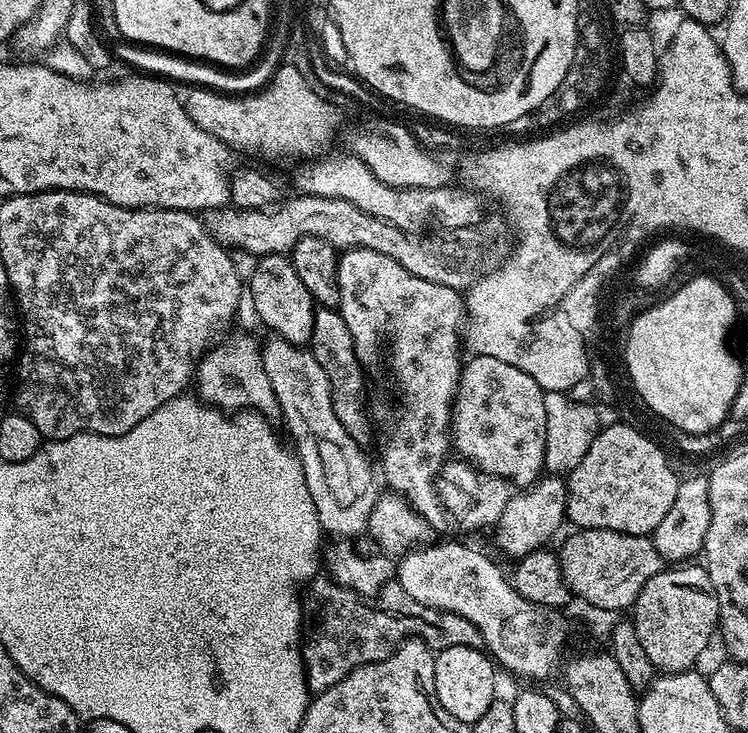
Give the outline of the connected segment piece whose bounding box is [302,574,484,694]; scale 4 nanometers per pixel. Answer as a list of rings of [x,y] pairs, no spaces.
[[[320,574],[315,577],[314,583],[308,590],[308,597],[305,595],[302,600],[302,612],[306,617],[302,624],[302,659],[308,687],[316,694],[325,692],[330,686],[342,682],[342,678],[346,678],[362,666],[382,662],[405,640],[418,637],[429,650],[450,646],[484,648],[482,634],[472,622],[466,622],[466,618],[453,612],[444,612],[440,608],[427,608],[422,606],[422,602],[414,602],[414,598],[410,598],[410,594],[402,590],[399,582],[393,583],[391,587],[381,588],[375,596],[361,596],[359,592],[343,588],[327,575]]]

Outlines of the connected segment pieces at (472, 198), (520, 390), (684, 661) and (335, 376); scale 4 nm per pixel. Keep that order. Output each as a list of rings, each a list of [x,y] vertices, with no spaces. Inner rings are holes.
[[[351,154],[344,156],[318,158],[309,163],[310,167],[302,167],[294,176],[295,191],[305,196],[342,198],[358,206],[364,213],[406,233],[427,233],[434,226],[451,230],[474,225],[484,211],[484,206],[477,202],[479,195],[469,189],[462,190],[450,184],[438,188],[388,187],[380,179],[374,178],[373,172],[360,159]]]
[[[473,355],[472,361],[465,363],[460,370],[460,381],[452,402],[452,423],[450,425],[450,444],[456,448],[481,472],[490,476],[501,476],[509,485],[520,490],[527,490],[545,475],[544,451],[546,450],[546,402],[545,389],[502,358]]]
[[[694,565],[661,569],[639,591],[632,607],[632,621],[646,654],[657,671],[666,674],[693,669],[699,653],[713,639],[719,625],[718,600],[708,569]]]
[[[317,307],[310,351],[314,358],[318,358],[318,366],[326,370],[326,378],[330,378],[330,398],[334,402],[334,414],[338,414],[338,422],[346,426],[346,434],[350,434],[350,438],[354,438],[361,446],[367,445],[368,435],[373,435],[374,428],[370,423],[369,409],[366,407],[366,373],[354,350],[354,338],[350,338],[350,330],[337,309]]]

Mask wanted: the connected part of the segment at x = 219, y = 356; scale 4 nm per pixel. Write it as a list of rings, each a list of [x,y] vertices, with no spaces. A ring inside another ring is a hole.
[[[236,336],[229,340],[228,349],[211,349],[213,364],[195,365],[194,388],[197,388],[199,399],[203,403],[221,410],[251,410],[269,418],[280,411],[276,401],[274,386],[270,386],[270,378],[266,378],[266,370],[262,366],[260,344],[250,336]]]

